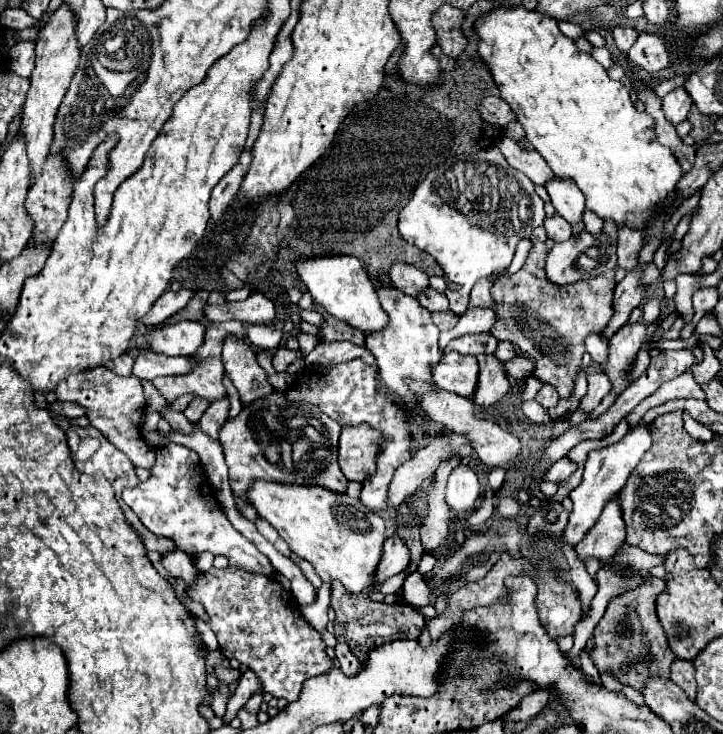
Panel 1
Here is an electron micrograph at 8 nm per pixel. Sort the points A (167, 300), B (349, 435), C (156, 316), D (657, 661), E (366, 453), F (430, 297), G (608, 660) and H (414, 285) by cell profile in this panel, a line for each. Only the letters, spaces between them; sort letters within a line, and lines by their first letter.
A C
B E
D G
F
H

